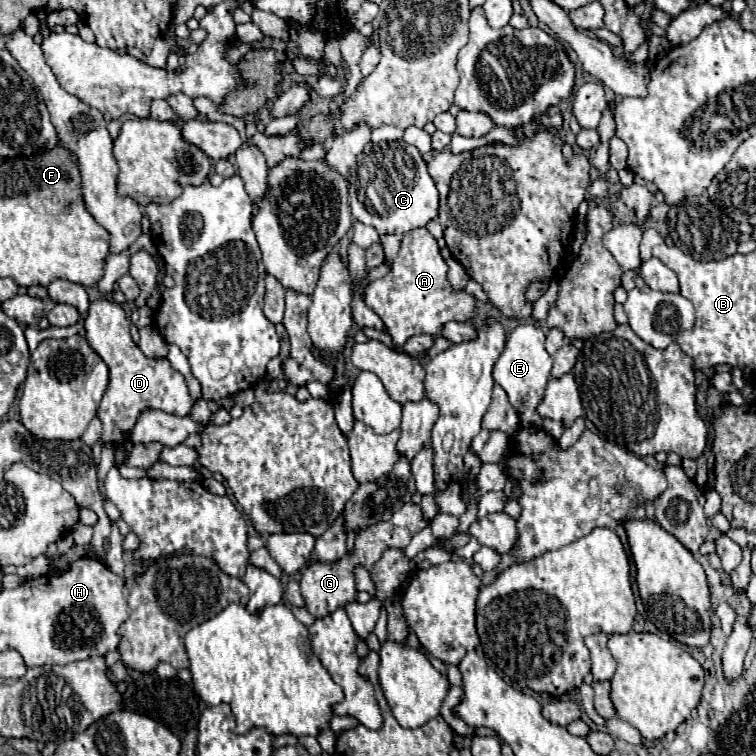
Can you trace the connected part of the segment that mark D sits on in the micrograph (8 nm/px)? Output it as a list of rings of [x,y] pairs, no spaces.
[[[104,297],[94,299],[84,319],[84,331],[88,345],[92,345],[92,349],[102,357],[102,361],[110,369],[110,383],[98,409],[98,417],[104,425],[102,441],[112,441],[116,443],[116,447],[126,443],[130,429],[136,423],[136,417],[144,409],[162,409],[170,415],[180,417],[190,413],[194,401],[188,393],[188,385],[182,373],[174,371],[168,359],[148,359],[134,345],[130,337],[130,321],[126,319],[126,313],[118,303],[108,301]]]

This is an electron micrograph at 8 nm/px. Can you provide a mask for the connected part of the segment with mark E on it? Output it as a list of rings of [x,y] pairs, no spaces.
[[[532,323],[518,325],[508,335],[506,347],[492,369],[494,383],[498,383],[506,391],[510,405],[516,409],[522,421],[522,427],[536,427],[536,429],[542,427],[542,417],[536,413],[536,405],[540,405],[540,397],[544,397],[544,389],[550,377],[550,367],[552,367],[552,357],[544,349],[544,339],[546,335],[542,333],[540,327]]]

